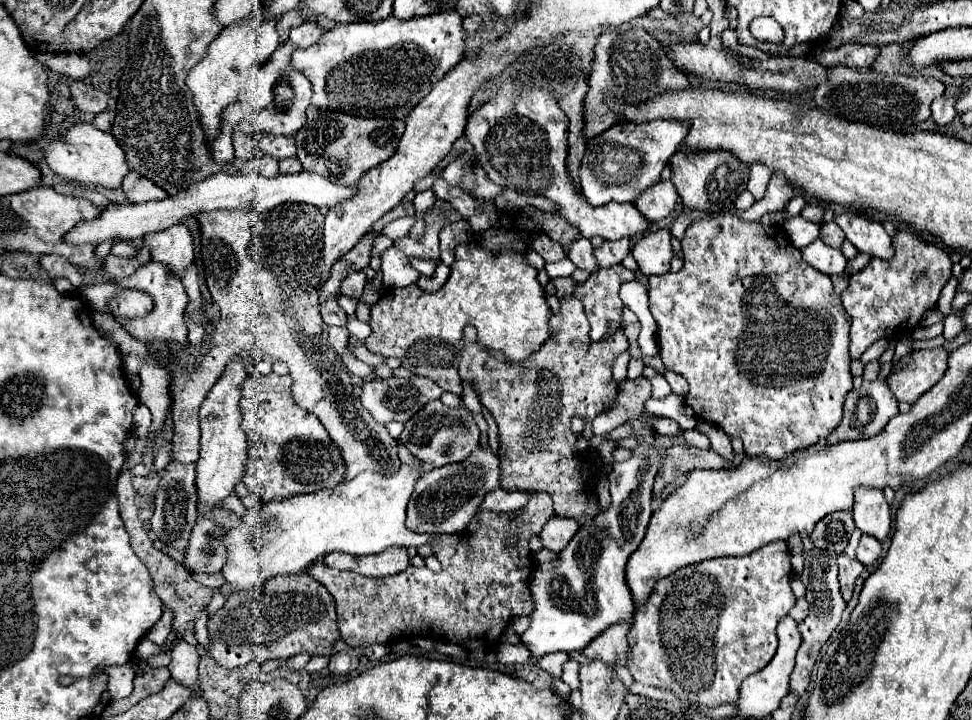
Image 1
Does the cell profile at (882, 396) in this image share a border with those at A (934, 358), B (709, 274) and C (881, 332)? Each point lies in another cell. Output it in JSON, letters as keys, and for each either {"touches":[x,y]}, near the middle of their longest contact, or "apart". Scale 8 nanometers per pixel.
{"A":{"touches":[891,391]},"B":{"touches":[841,414]},"C":"apart"}

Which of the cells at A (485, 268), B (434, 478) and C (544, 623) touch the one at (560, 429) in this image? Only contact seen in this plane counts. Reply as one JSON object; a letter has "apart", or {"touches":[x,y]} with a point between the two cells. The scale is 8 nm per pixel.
{"A":{"touches":[540,345]},"B":{"touches":[499,469]},"C":{"touches":[591,518]}}

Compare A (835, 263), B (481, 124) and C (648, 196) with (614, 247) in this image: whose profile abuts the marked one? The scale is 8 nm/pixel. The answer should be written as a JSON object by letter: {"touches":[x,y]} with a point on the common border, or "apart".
{"A":"apart","B":{"touches":[617,238]},"C":"apart"}

